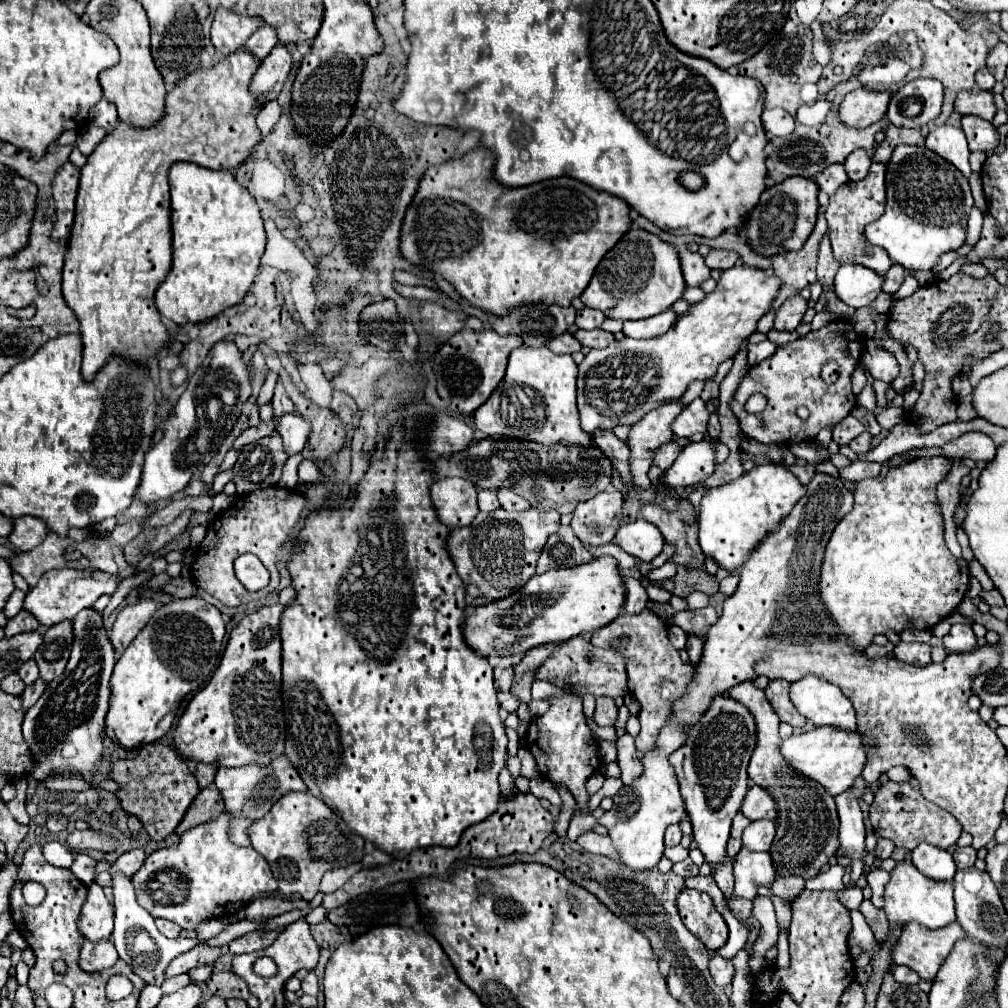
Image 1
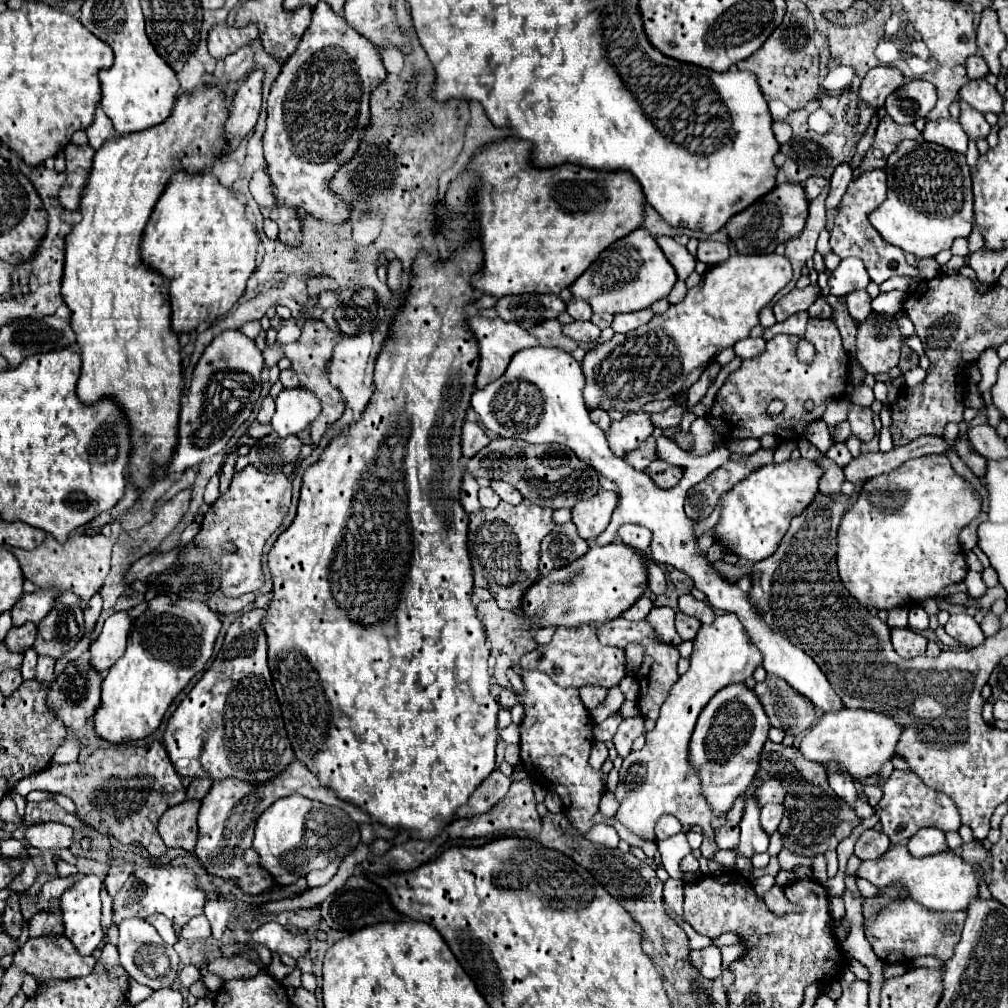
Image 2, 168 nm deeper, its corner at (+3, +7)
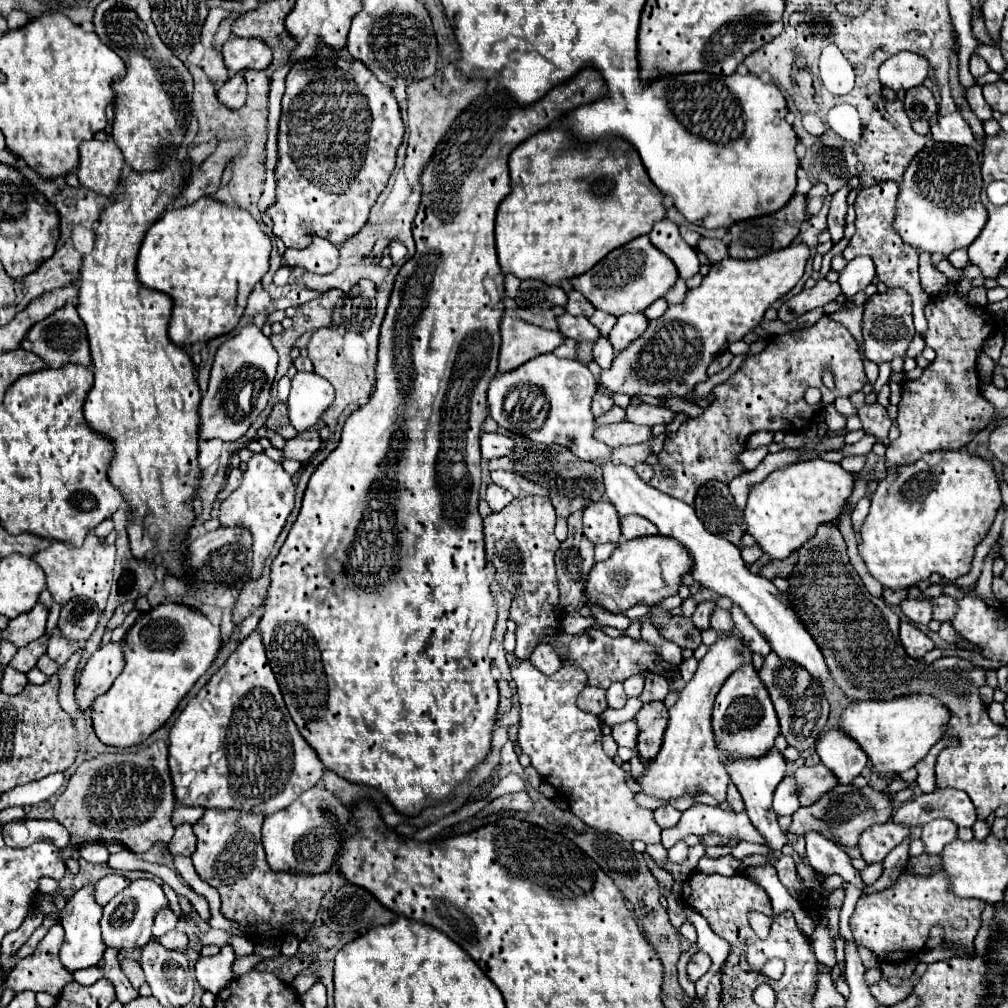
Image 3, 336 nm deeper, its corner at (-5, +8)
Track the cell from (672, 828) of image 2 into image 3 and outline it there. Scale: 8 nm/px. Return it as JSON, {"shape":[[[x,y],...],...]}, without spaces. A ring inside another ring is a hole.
{"shape":[[[671,804],[659,806],[659,808],[655,810],[655,822],[657,822],[661,828],[673,828],[679,818],[681,818],[681,812],[675,810]]]}

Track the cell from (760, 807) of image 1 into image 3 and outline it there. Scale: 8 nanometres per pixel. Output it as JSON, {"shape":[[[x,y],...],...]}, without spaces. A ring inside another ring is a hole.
{"shape":[[[823,764],[817,766],[801,766],[795,772],[797,778],[797,786],[801,788],[801,806],[809,806],[815,804],[823,794],[827,794],[829,790],[833,790],[839,782],[837,776],[825,768]]]}

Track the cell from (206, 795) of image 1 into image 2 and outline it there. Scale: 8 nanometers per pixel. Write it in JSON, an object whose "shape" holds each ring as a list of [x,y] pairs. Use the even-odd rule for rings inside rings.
{"shape":[[[183,801],[173,805],[159,819],[159,835],[167,847],[181,847],[193,851],[197,843],[197,815],[201,801]]]}

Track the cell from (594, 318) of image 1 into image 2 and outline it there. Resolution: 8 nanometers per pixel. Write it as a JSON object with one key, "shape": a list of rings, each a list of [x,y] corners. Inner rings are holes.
{"shape":[[[571,299],[567,303],[567,313],[577,319],[577,321],[585,321],[585,319],[591,319],[593,311],[591,311],[591,305],[587,301],[581,301],[581,299]]]}

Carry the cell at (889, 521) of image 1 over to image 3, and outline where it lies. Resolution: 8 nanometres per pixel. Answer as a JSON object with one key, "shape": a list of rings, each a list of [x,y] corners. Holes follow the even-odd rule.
{"shape":[[[937,450],[925,454],[911,466],[889,470],[887,478],[879,482],[877,492],[871,498],[869,516],[861,528],[863,542],[859,544],[859,554],[871,576],[885,588],[899,590],[915,586],[919,580],[927,580],[933,572],[953,582],[971,570],[975,548],[987,536],[999,506],[999,480],[989,460],[969,454],[967,450]]]}

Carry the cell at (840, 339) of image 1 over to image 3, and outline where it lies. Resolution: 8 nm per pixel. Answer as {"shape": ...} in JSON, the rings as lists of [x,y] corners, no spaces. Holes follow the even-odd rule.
{"shape":[[[823,316],[809,328],[771,336],[759,354],[749,356],[729,380],[713,388],[713,402],[699,418],[687,418],[679,430],[665,440],[649,484],[663,494],[693,504],[697,490],[705,482],[719,480],[729,484],[735,476],[747,472],[747,468],[739,462],[739,454],[747,450],[747,440],[753,432],[797,432],[813,420],[815,406],[807,406],[803,398],[809,386],[821,390],[821,406],[827,406],[835,402],[837,396],[861,392],[865,384],[867,376],[857,340],[843,324],[831,320],[829,316]],[[825,364],[831,366],[835,376],[833,390],[825,388],[821,380]],[[663,466],[673,468],[673,476],[665,476],[661,472]]]}

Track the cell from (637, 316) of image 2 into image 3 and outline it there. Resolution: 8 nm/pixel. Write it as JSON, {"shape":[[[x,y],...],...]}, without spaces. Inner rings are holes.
{"shape":[[[625,314],[617,318],[615,328],[609,334],[609,342],[613,344],[615,352],[625,350],[631,342],[635,342],[647,328],[649,320],[643,314]]]}

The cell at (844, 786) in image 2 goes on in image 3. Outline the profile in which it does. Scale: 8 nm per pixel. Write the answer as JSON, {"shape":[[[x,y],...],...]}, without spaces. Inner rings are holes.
{"shape":[[[839,726],[827,730],[817,742],[821,764],[835,772],[839,784],[851,784],[867,764],[867,754]]]}

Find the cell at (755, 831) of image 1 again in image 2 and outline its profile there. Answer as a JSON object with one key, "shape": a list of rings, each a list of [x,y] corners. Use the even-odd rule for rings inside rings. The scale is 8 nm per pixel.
{"shape":[[[765,805],[761,807],[761,827],[767,835],[775,833],[783,815],[783,805]]]}

